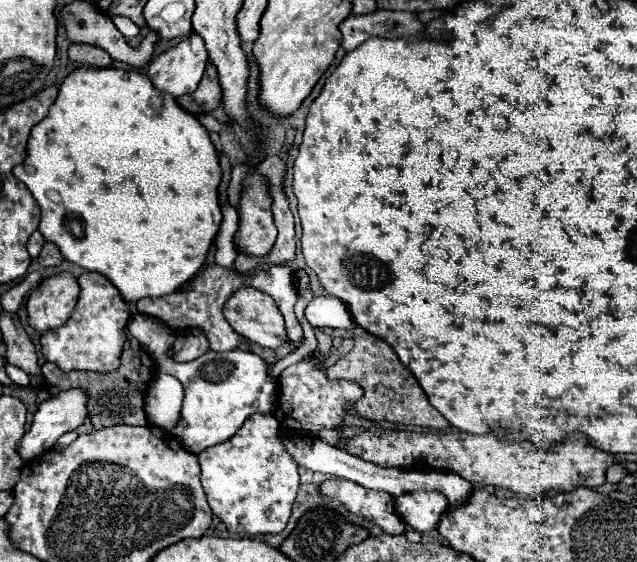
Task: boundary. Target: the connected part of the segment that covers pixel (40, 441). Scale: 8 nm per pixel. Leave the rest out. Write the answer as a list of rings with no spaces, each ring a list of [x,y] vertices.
[[[70,388],[70,390],[58,392],[52,398],[44,400],[38,406],[38,412],[34,414],[34,422],[32,422],[30,430],[24,434],[24,440],[20,440],[20,456],[22,456],[22,460],[32,460],[32,458],[42,456],[46,450],[50,450],[56,444],[56,440],[62,434],[80,428],[88,418],[90,418],[88,392],[84,388]]]

